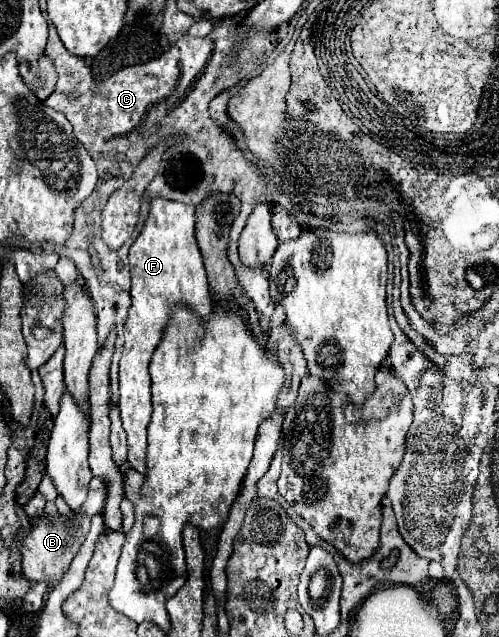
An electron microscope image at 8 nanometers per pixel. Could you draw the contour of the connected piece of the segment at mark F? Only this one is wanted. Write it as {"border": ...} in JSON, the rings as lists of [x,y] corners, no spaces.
{"border":[[[163,196],[151,198],[149,206],[143,230],[129,248],[131,308],[125,322],[125,346],[119,362],[119,410],[123,430],[127,432],[127,462],[141,474],[147,470],[147,424],[151,418],[151,378],[147,368],[169,320],[169,312],[177,302],[191,306],[191,310],[203,318],[211,312],[209,282],[195,240],[195,208]]]}

